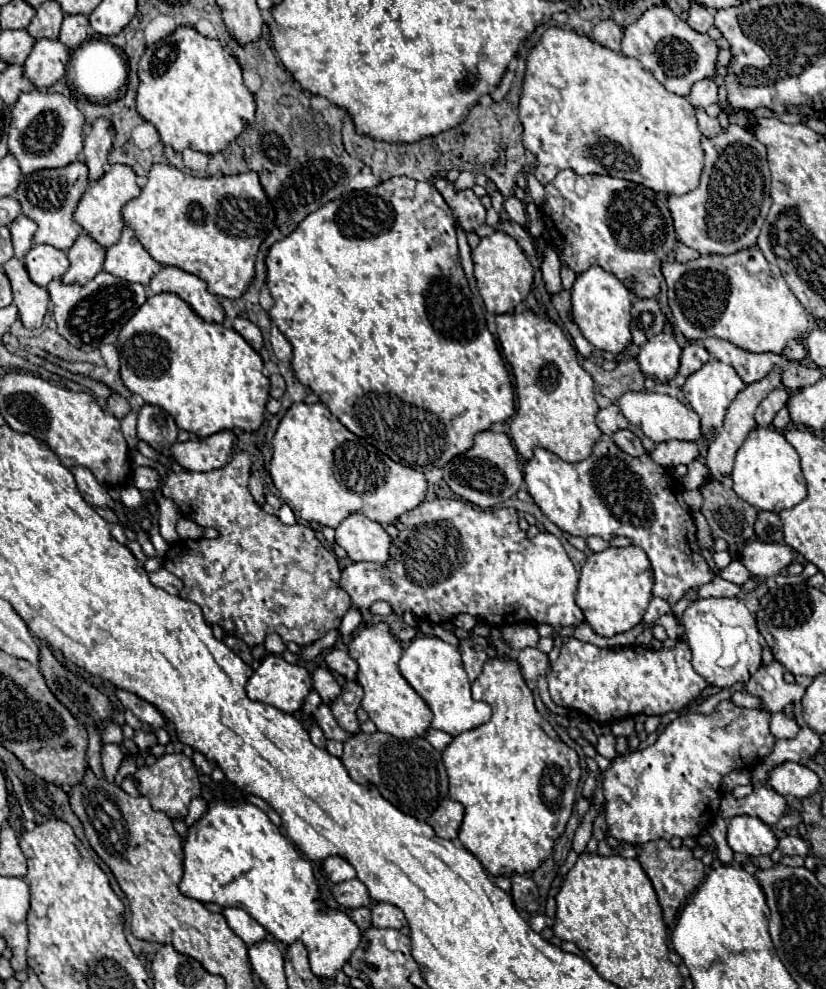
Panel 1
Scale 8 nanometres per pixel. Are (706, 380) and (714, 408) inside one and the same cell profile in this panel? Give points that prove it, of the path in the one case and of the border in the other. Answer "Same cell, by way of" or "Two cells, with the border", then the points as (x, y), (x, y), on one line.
Same cell, by way of (714, 394)

